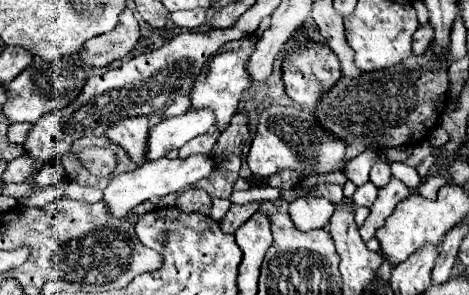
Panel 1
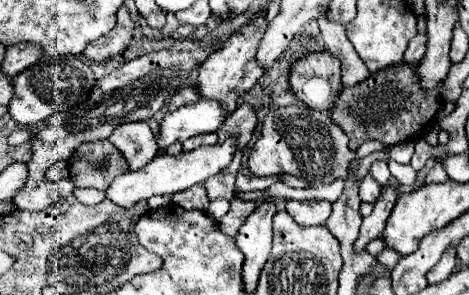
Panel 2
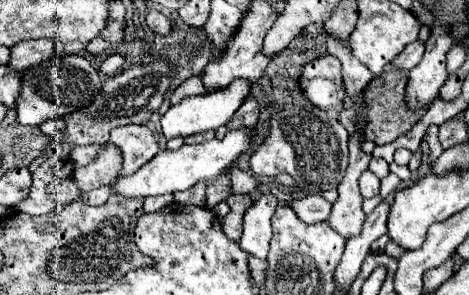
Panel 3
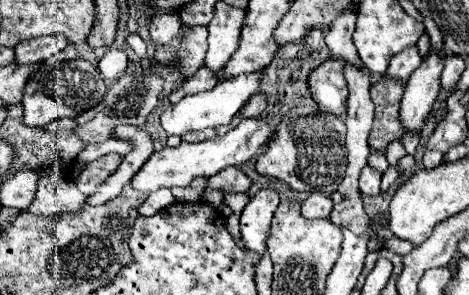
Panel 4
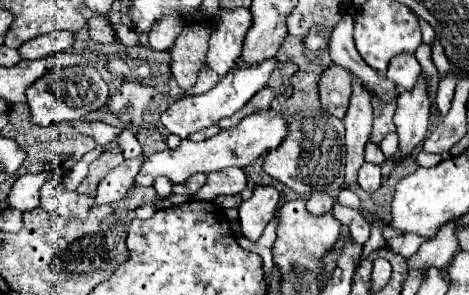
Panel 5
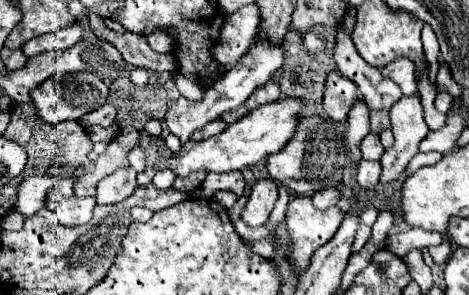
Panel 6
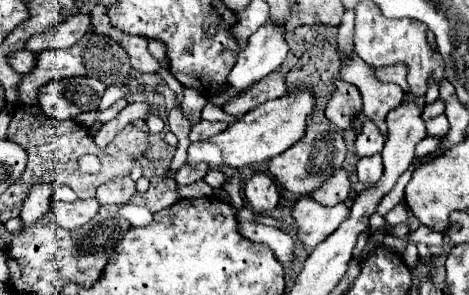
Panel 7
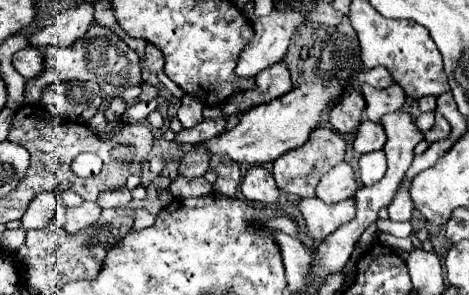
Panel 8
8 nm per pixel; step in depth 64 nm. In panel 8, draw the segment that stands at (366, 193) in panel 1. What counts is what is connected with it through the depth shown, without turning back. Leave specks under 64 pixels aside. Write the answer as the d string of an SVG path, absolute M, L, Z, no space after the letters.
M382 150L368 152L360 158L360 180L364 186L376 184L384 176L384 172L386 172L386 160Z

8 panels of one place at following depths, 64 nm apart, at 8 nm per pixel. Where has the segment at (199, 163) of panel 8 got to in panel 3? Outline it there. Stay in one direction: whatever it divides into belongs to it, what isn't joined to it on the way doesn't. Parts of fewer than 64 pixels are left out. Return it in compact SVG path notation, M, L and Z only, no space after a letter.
M196 182L192 188L188 188L184 192L174 192L174 200L178 204L204 206L204 192L206 192L206 182Z

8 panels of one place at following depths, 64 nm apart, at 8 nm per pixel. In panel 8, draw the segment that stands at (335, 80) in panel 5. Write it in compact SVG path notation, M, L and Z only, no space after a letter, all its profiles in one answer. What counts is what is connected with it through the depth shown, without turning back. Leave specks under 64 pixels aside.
M348 88L340 102L330 110L330 122L340 134L352 134L364 118L364 98L356 88Z

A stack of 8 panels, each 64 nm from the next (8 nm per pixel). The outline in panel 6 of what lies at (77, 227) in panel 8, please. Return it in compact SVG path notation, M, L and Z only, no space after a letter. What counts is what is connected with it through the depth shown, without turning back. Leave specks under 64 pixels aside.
M52 186L48 192L46 208L50 208L56 214L58 222L68 228L86 224L92 218L94 206L96 206L94 198L78 198L78 196L64 198L62 194L58 194L56 186Z

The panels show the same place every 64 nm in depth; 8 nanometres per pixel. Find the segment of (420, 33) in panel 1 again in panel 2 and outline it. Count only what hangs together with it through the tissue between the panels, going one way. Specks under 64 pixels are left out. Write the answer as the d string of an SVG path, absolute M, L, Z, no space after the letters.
M416 34L410 40L410 44L408 44L406 52L404 52L404 62L406 64L418 64L422 60L422 56L424 56L424 44L426 44L426 36Z

